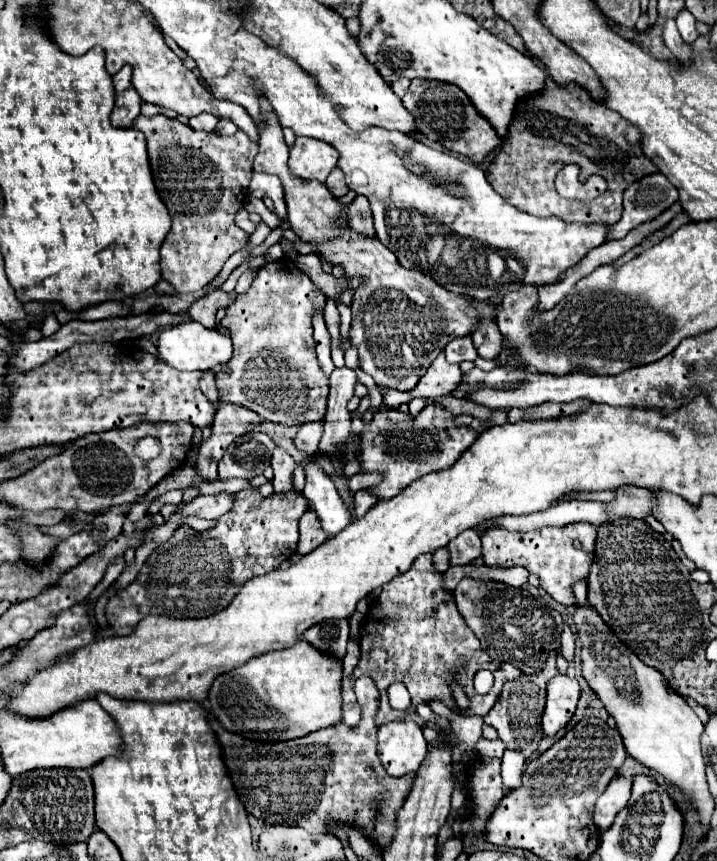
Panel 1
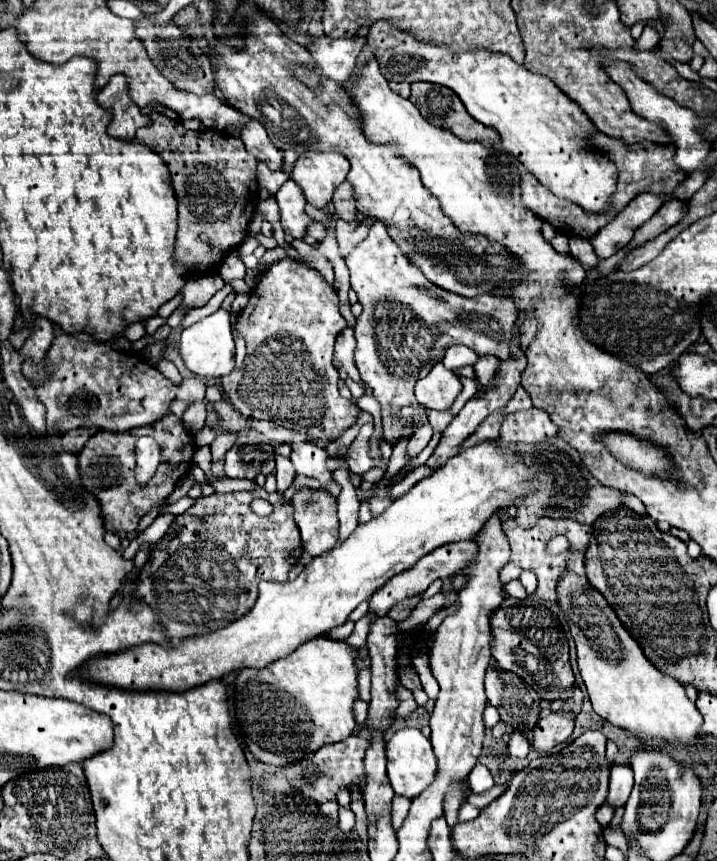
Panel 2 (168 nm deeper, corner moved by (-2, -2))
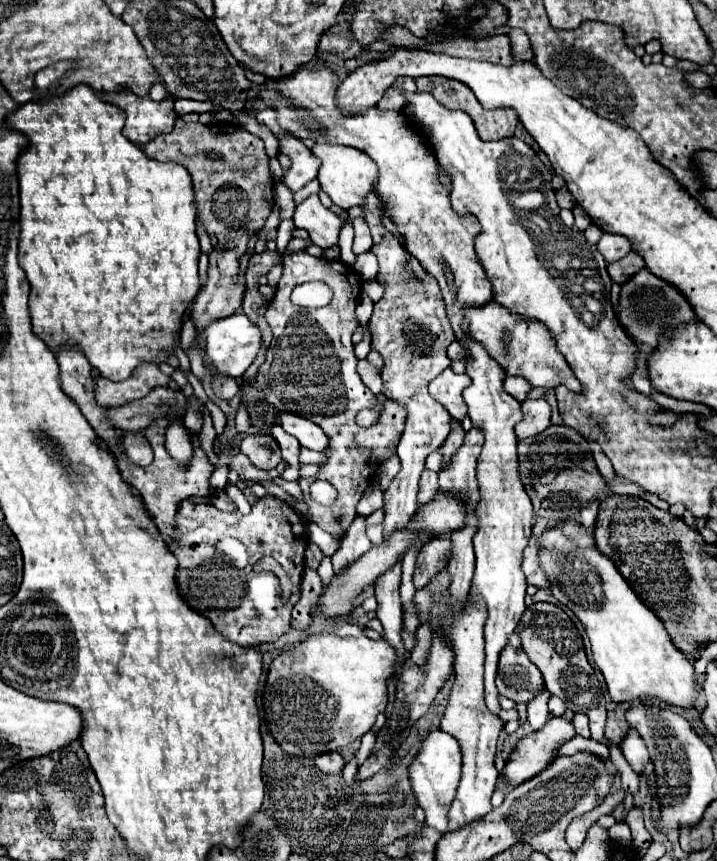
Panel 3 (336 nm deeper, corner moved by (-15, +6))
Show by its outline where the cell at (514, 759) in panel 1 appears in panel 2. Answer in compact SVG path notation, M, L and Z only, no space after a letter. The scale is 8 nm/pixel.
M513 732L507 748L509 748L509 756L513 760L523 760L529 754L531 744L529 744L529 740L527 740L527 736L523 732Z

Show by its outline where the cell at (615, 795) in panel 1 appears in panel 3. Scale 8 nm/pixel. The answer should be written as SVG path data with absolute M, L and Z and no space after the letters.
M634 728L628 730L620 748L622 748L622 754L624 754L626 762L632 766L632 770L636 774L642 774L646 764L648 764L648 750L646 750L644 740L640 738L640 734Z

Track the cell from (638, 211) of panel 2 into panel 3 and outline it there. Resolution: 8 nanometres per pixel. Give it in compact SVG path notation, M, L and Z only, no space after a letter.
M604 232L600 242L596 244L596 248L606 258L606 262L616 262L616 260L624 258L632 250L632 242L628 238L624 238L624 236L620 236L620 234Z

